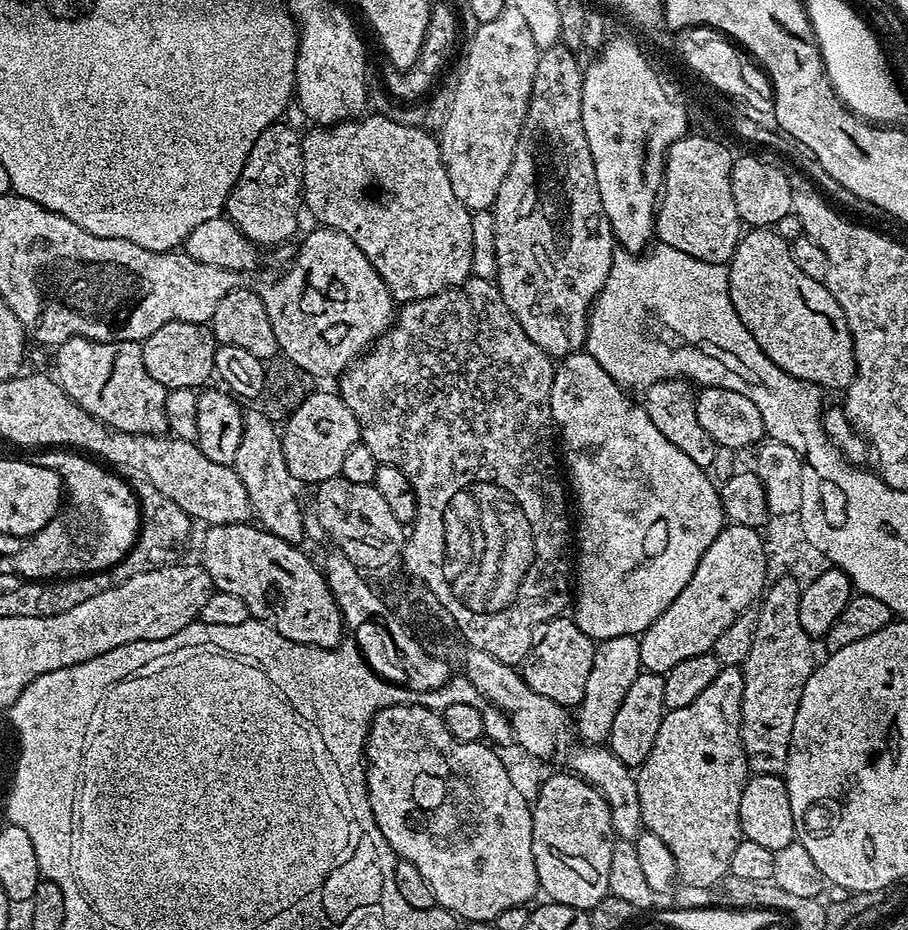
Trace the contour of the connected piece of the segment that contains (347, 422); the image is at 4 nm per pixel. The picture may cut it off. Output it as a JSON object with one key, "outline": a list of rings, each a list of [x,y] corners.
{"outline":[[[313,390],[308,393],[302,406],[298,406],[298,410],[288,417],[280,441],[292,479],[297,482],[305,480],[309,486],[315,486],[326,478],[340,475],[346,454],[350,454],[355,444],[361,443],[360,426],[354,414],[350,414],[346,402],[335,391]]]}

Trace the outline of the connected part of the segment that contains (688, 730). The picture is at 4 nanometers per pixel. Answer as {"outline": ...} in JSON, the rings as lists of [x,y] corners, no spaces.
{"outline":[[[736,666],[721,667],[718,678],[714,678],[714,682],[710,682],[710,686],[706,686],[706,690],[702,690],[702,694],[698,694],[698,698],[694,698],[694,702],[690,702],[687,706],[678,706],[677,708],[670,708],[665,711],[662,718],[662,726],[658,726],[658,735],[654,737],[654,747],[650,749],[650,754],[646,754],[646,762],[642,762],[635,773],[643,827],[649,832],[658,834],[658,838],[662,838],[662,842],[666,842],[666,850],[670,850],[670,854],[674,858],[674,866],[676,867],[679,883],[686,888],[709,888],[717,884],[724,876],[729,875],[730,857],[734,855],[734,850],[742,838],[740,834],[738,806],[742,802],[744,783],[750,775],[748,763],[746,762],[746,754],[742,746],[742,734],[740,733],[740,727],[742,726],[743,689],[743,671]]]}

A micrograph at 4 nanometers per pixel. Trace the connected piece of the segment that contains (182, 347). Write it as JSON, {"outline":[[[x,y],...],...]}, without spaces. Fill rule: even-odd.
{"outline":[[[166,322],[166,326],[154,330],[154,334],[150,334],[150,338],[140,344],[142,362],[146,362],[146,371],[150,373],[150,378],[169,390],[203,389],[211,381],[208,379],[213,379],[216,371],[214,354],[217,347],[216,335],[211,327],[194,322]]]}

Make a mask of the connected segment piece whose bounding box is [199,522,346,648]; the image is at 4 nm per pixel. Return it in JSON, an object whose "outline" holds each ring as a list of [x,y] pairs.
{"outline":[[[252,522],[242,524],[213,524],[207,529],[208,537],[200,548],[199,559],[206,574],[210,574],[215,591],[234,594],[246,602],[246,610],[253,620],[261,620],[266,626],[278,630],[282,638],[315,648],[339,648],[346,636],[344,619],[334,602],[334,594],[326,582],[323,571],[307,556],[303,547],[286,542],[265,528]]]}

